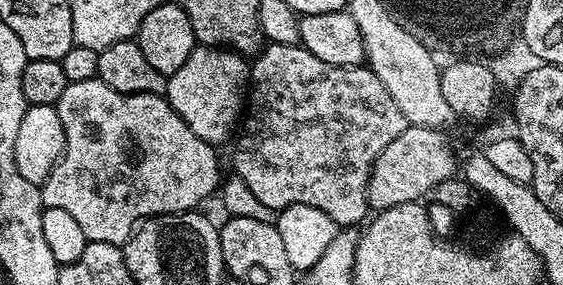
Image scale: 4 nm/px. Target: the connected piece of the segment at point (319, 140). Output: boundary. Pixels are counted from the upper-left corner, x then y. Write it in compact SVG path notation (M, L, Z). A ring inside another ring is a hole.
M268 43L254 57L249 68L249 91L245 97L245 115L241 120L243 137L235 144L235 169L233 172L234 175L239 176L245 186L249 186L253 190L254 197L258 198L262 205L269 206L274 210L288 208L294 204L317 206L317 210L325 210L325 214L329 214L329 218L333 218L335 224L359 226L355 224L361 223L360 225L362 225L369 216L367 187L369 186L369 174L373 170L373 162L381 154L381 150L385 150L385 146L389 146L389 142L393 142L393 138L401 135L408 126L405 116L401 114L401 106L397 106L397 102L389 94L389 90L385 90L381 78L377 78L377 74L373 74L371 68L358 64L329 66L329 62L321 62L321 58L309 54L309 50L305 50L299 44L281 46L280 44Z

